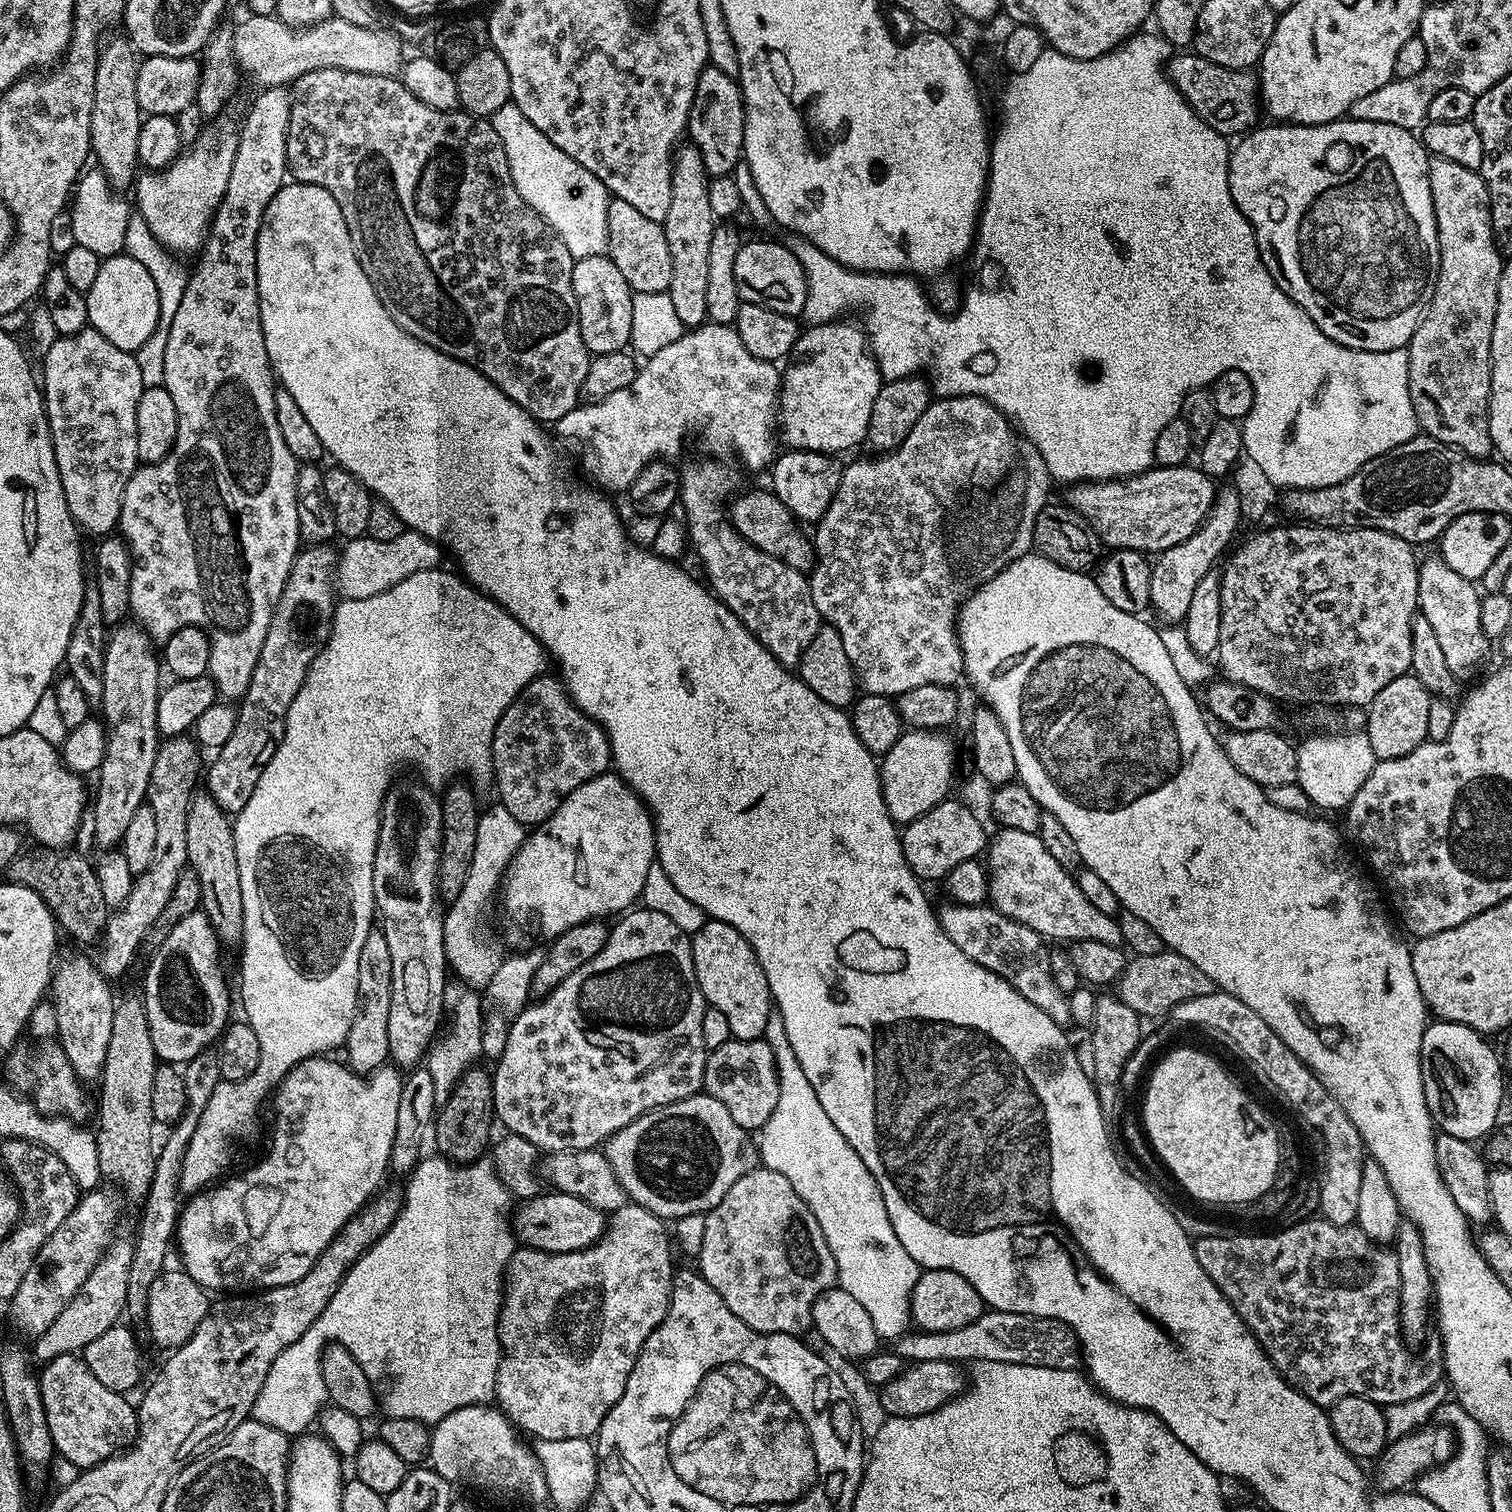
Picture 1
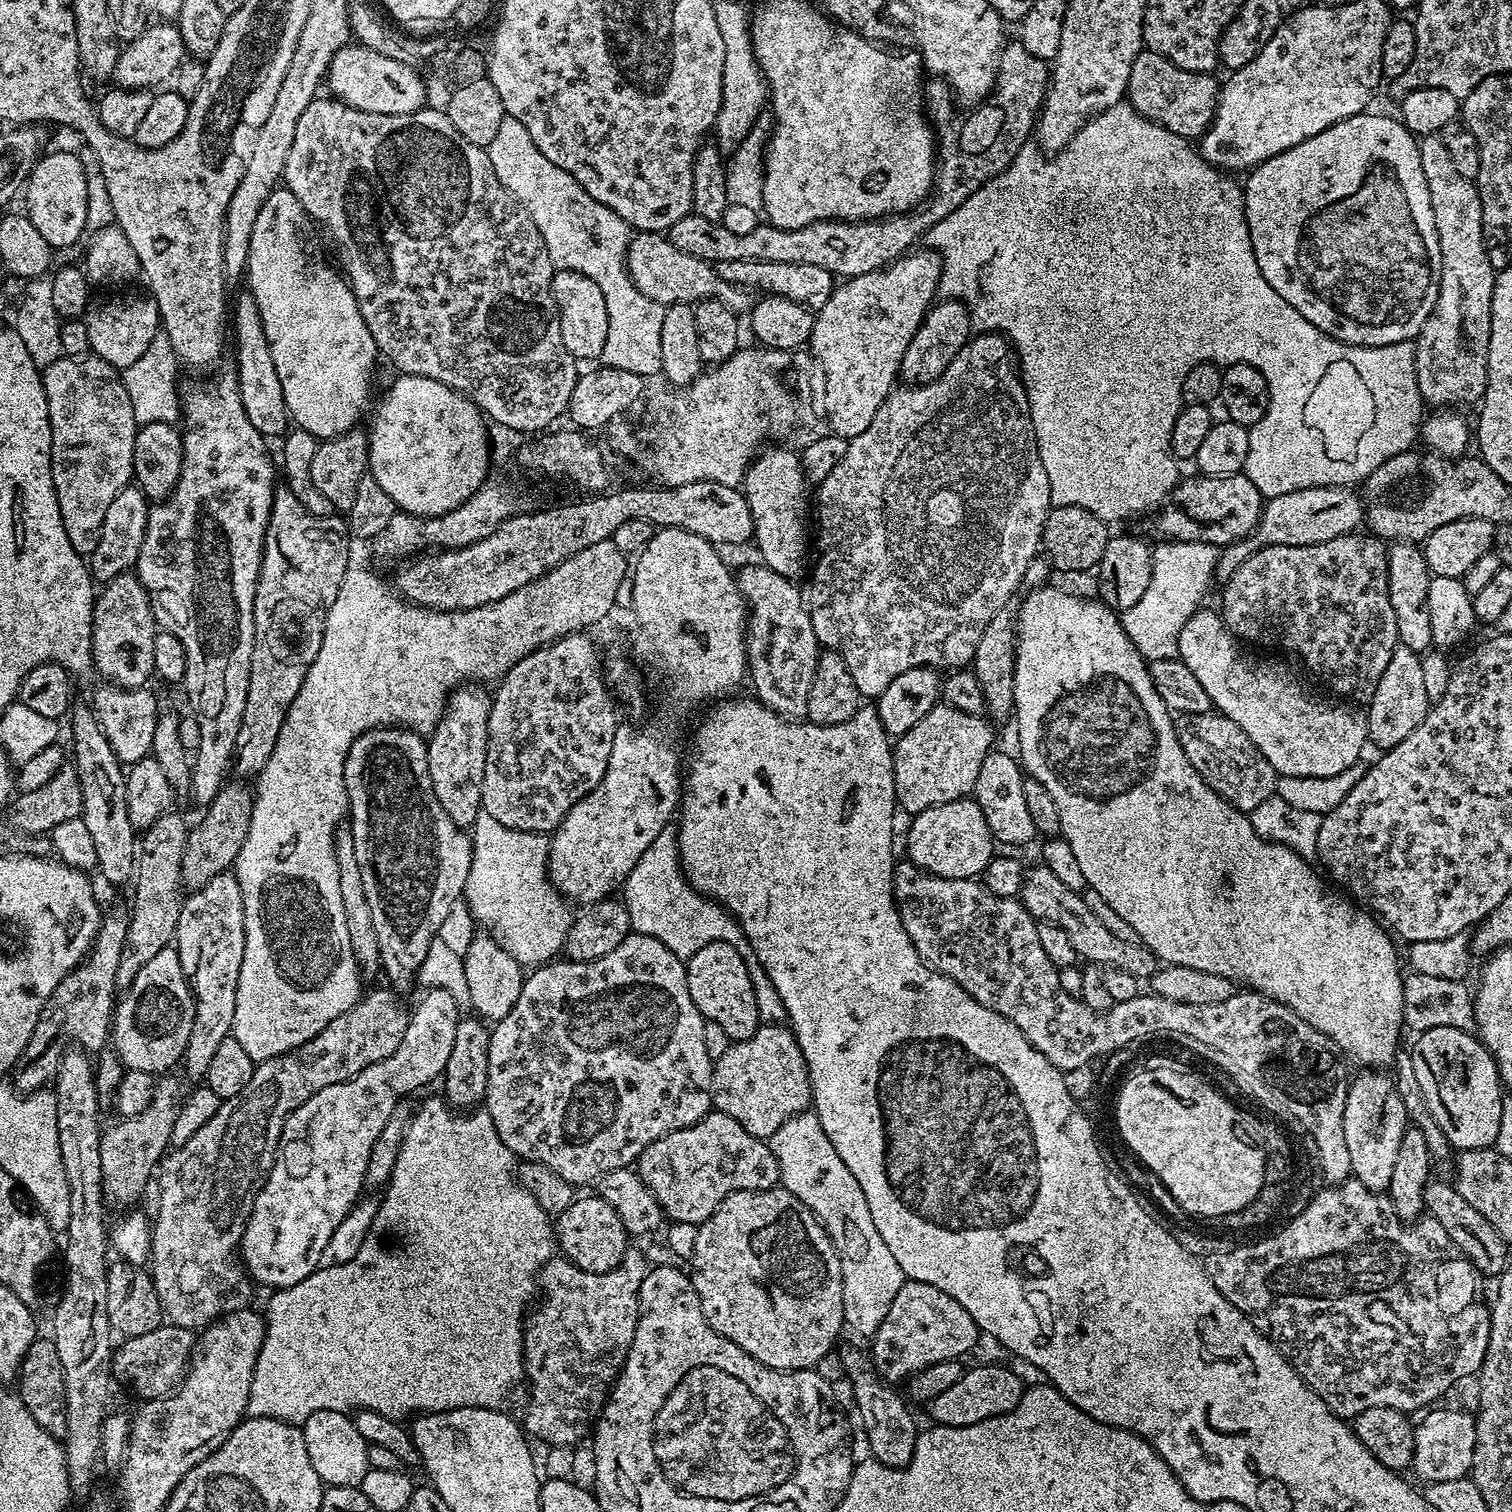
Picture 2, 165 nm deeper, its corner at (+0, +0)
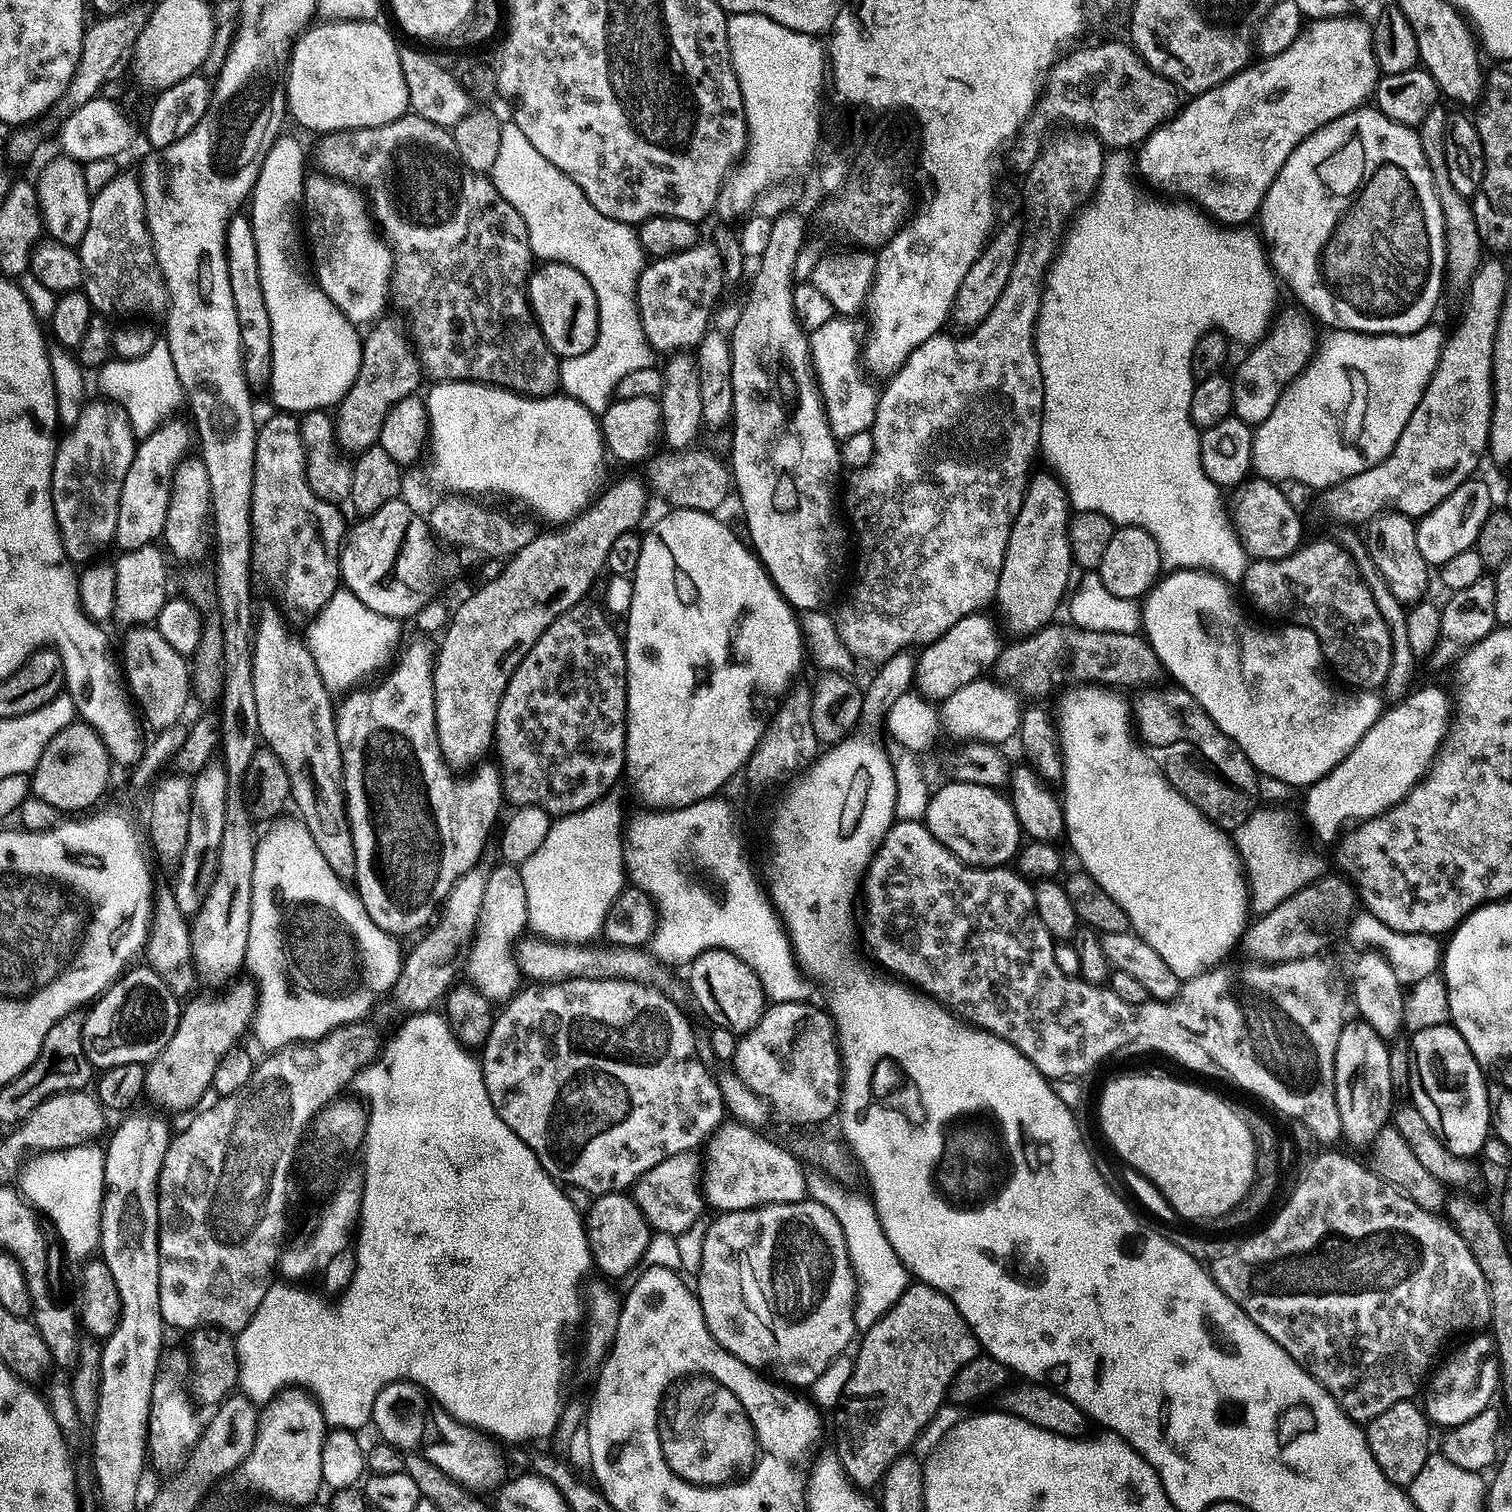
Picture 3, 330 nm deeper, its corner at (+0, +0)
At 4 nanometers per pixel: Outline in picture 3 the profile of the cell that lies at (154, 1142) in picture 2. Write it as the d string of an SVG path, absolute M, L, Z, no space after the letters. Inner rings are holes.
M235 983L226 993L226 996L220 998L218 994L213 1000L207 1000L200 996L197 1000L192 1000L183 1005L180 1015L180 1025L176 1030L174 1038L165 1046L163 1052L156 1057L155 1061L149 1063L146 1068L146 1082L144 1091L147 1099L152 1099L156 1104L165 1104L168 1108L191 1108L195 1109L202 1096L212 1087L214 1070L222 1058L222 1054L230 1048L237 1047L240 1035L249 1031L252 1017L256 1014L256 986L255 983L248 984Z

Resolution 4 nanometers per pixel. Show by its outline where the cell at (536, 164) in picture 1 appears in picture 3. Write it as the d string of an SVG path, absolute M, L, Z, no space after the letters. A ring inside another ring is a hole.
M504 122L500 125L502 142L498 146L498 158L494 158L494 166L490 173L492 185L522 214L522 222L526 222L526 230L530 238L533 257L540 262L555 262L574 266L590 282L598 302L598 318L600 332L596 336L594 346L586 350L586 354L578 354L560 360L560 388L563 395L571 400L577 400L586 410L594 414L603 414L614 396L618 381L621 381L630 370L642 370L653 367L654 349L648 343L644 326L640 321L640 307L636 301L636 284L640 274L646 267L646 253L640 245L637 229L630 224L623 224L614 218L606 218L586 198L586 194L565 174L554 166L538 150L534 150L530 138L522 134L522 130L514 122Z

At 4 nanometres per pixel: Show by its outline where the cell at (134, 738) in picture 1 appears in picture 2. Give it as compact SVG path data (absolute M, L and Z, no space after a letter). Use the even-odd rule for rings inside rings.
M135 571L123 572L114 577L114 579L107 581L103 585L104 588L99 589L98 595L94 600L94 607L92 609L92 656L94 659L94 664L101 668L106 675L109 676L109 681L115 682L119 687L126 688L142 688L145 687L149 682L148 679L153 679L154 673L156 671L156 634L158 631L158 625L156 625L156 616L158 617L157 609L154 607L154 601L149 595L147 589L144 588L144 583L140 580L140 577L136 574Z

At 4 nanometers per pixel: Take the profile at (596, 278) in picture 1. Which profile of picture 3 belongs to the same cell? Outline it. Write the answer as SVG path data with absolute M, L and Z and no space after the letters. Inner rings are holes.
M544 262L528 277L529 303L540 323L546 342L557 357L586 354L600 332L598 302L590 282L574 266Z

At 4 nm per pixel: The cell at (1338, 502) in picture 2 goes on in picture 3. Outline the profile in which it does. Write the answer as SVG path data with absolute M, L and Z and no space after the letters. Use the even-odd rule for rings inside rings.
M1485 259L1478 271L1476 271L1475 278L1472 279L1471 284L1467 287L1468 300L1472 305L1465 310L1464 321L1461 322L1456 333L1453 336L1451 333L1444 347L1440 349L1440 361L1436 363L1436 372L1430 378L1430 382L1426 386L1418 406L1414 406L1414 414L1410 414L1410 422L1406 422L1406 430L1402 430L1402 438L1398 438L1394 450L1390 450L1390 454L1382 462L1378 462L1378 466L1370 466L1365 472L1354 474L1350 478L1343 480L1341 484L1333 484L1332 487L1325 488L1319 493L1320 512L1326 519L1333 520L1336 524L1346 524L1342 526L1352 526L1348 524L1361 524L1361 526L1364 526L1386 512L1401 512L1404 516L1419 518L1426 515L1430 510L1434 510L1434 506L1438 506L1450 494L1454 494L1454 490L1458 490L1458 486L1462 486L1468 480L1473 479L1474 473L1480 467L1480 459L1485 456L1488 448L1488 431L1492 425L1492 351L1496 341L1496 327L1500 321L1500 307L1504 304L1504 291L1510 286L1507 270L1496 260L1499 259Z

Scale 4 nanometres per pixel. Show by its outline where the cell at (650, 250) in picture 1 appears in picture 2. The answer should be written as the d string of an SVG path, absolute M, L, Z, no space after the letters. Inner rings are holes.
M637 231L629 239L626 263L628 273L634 284L638 286L638 290L642 290L642 294L646 294L646 298L654 302L665 306L695 305L701 300L719 298L737 314L751 313L754 296L747 287L724 281L709 261L686 254L686 250L680 250L678 246L674 246L674 242L670 242L667 235L659 232Z

